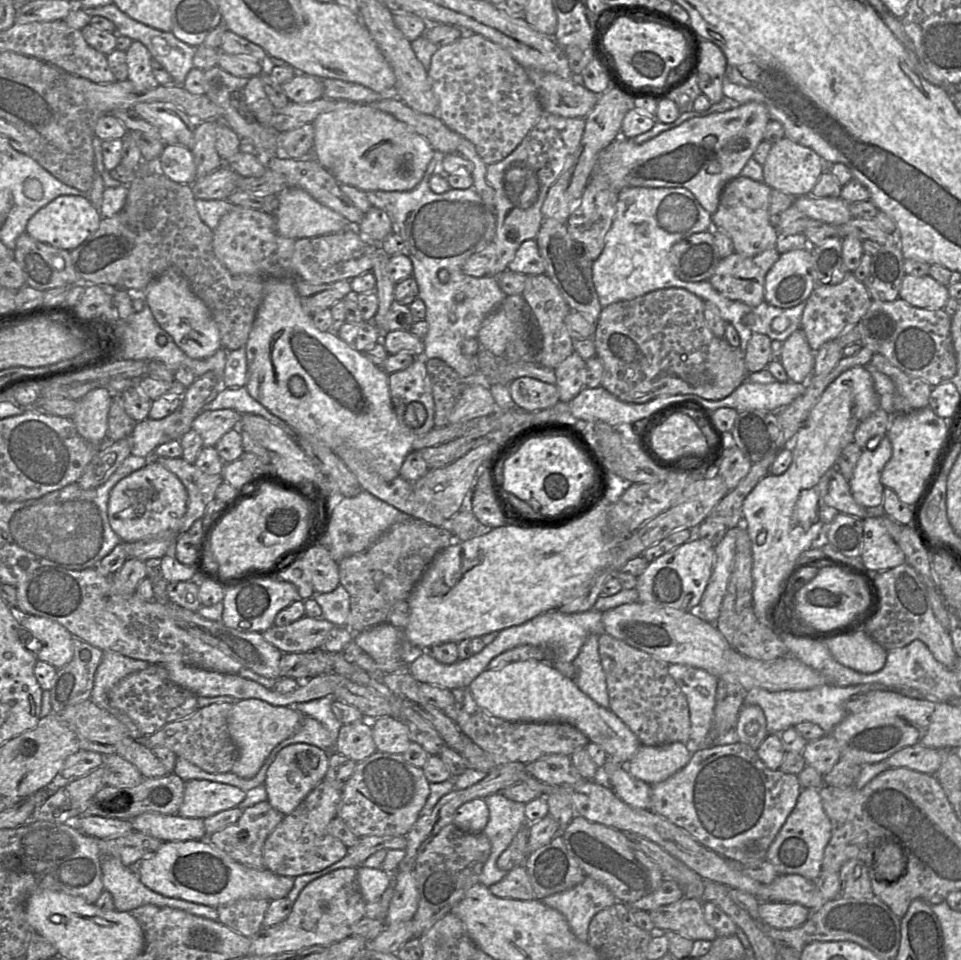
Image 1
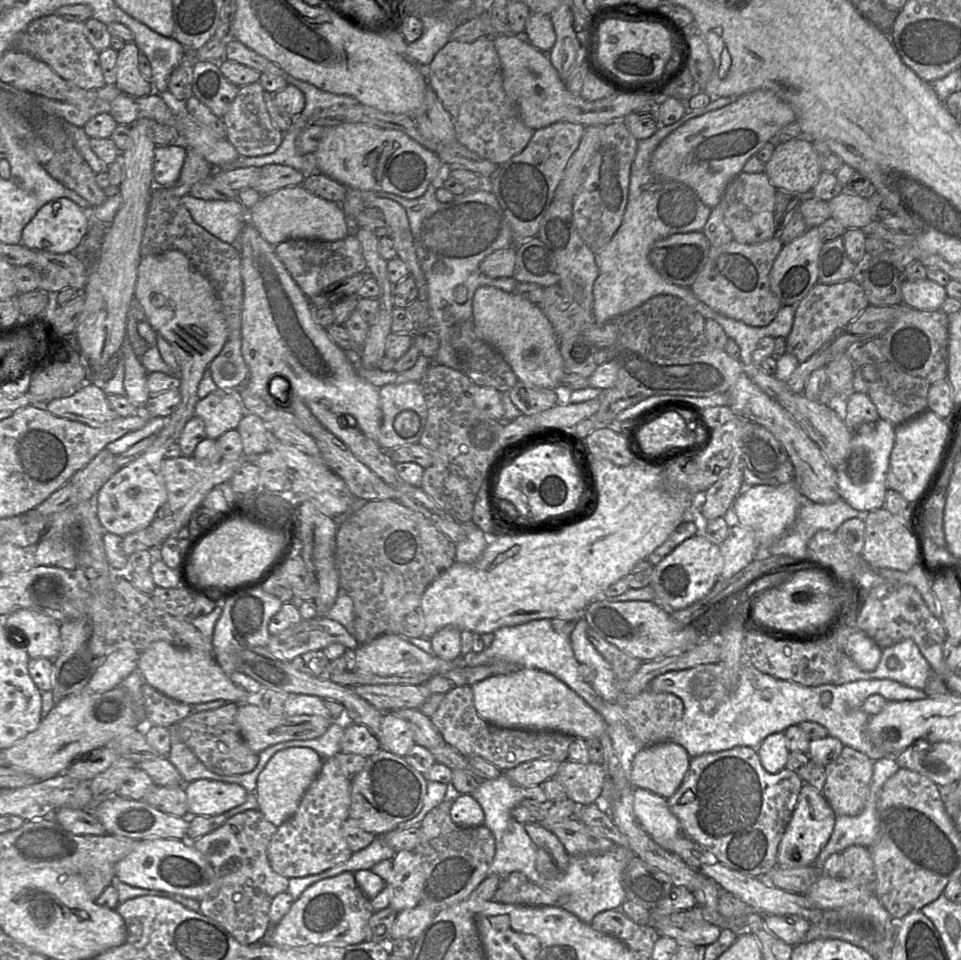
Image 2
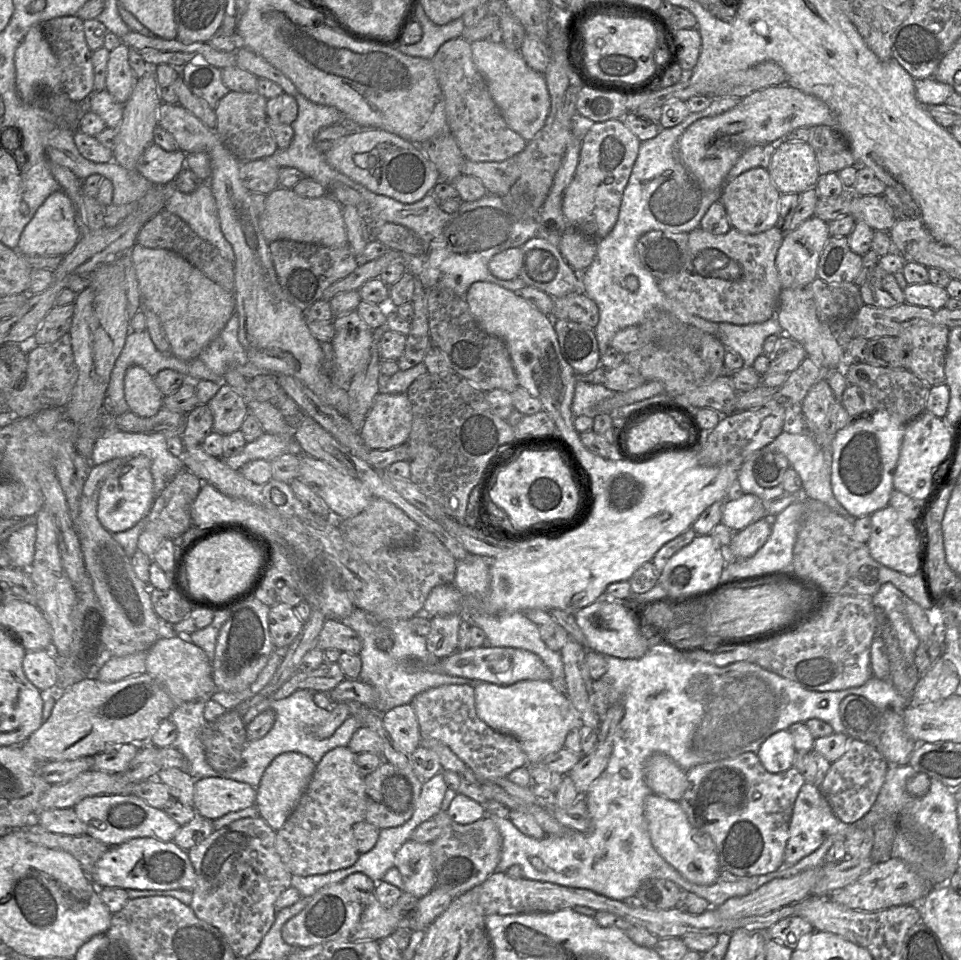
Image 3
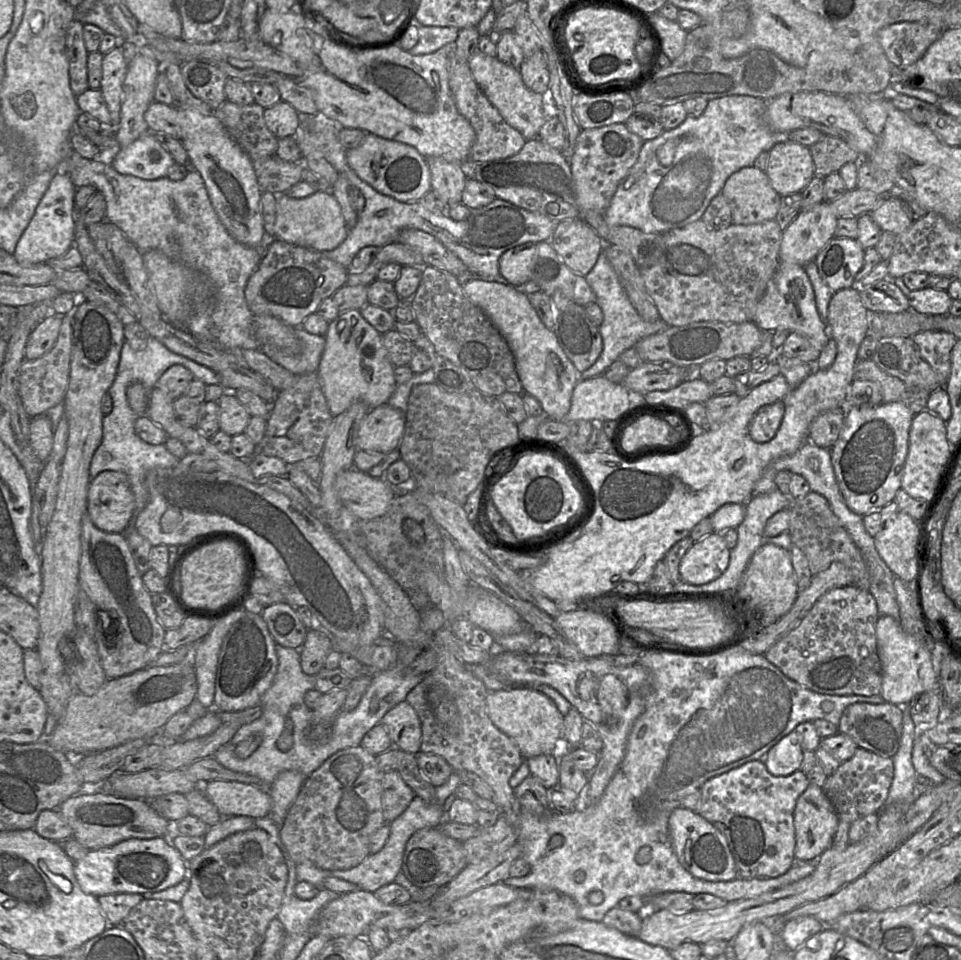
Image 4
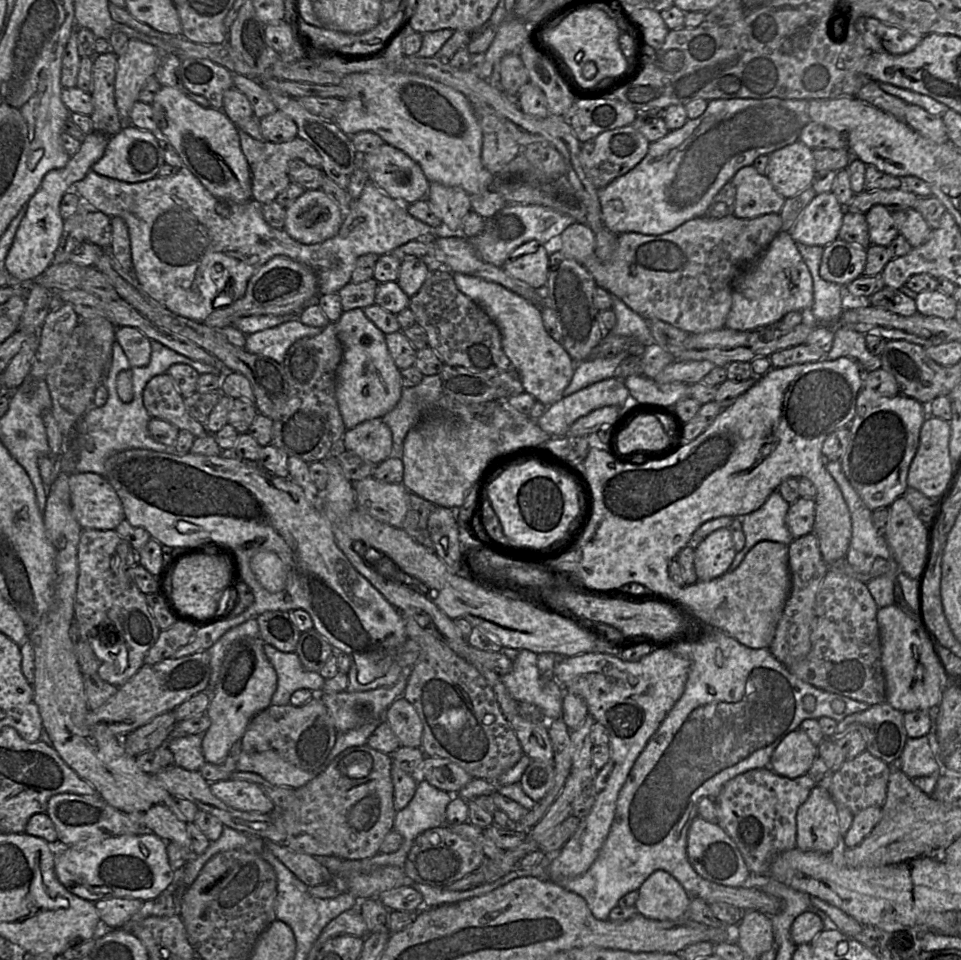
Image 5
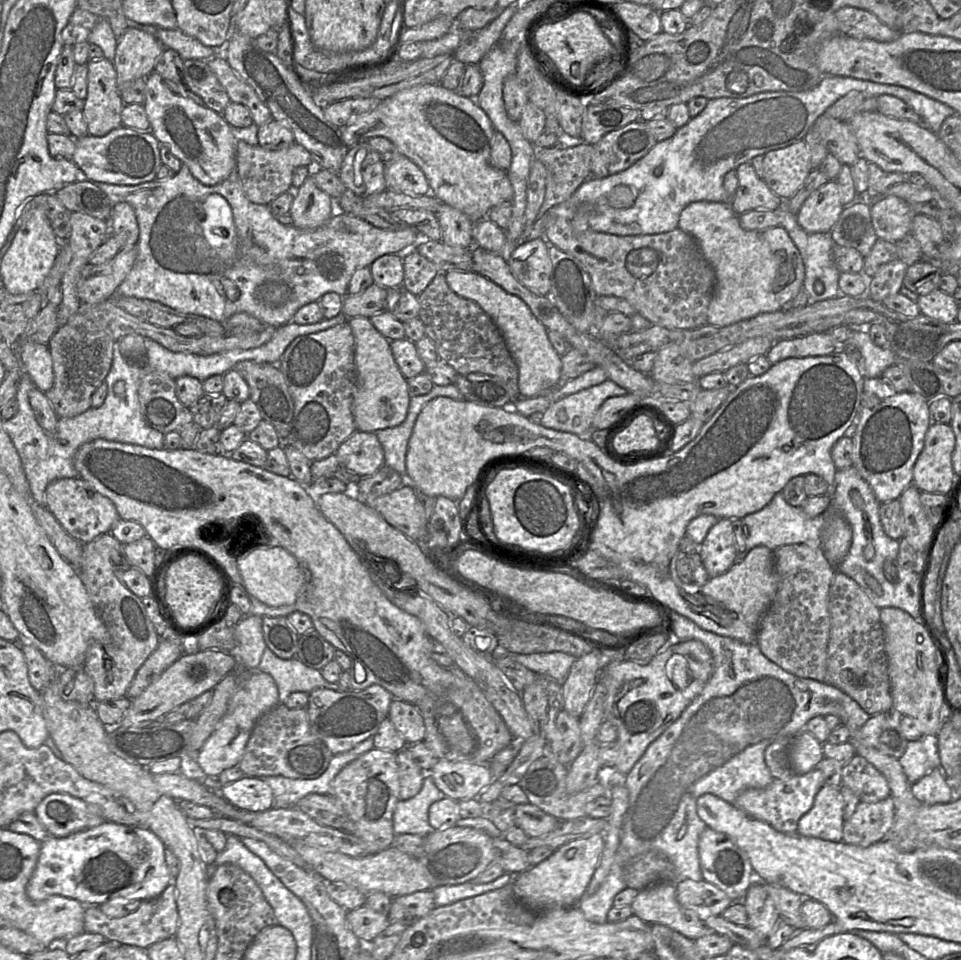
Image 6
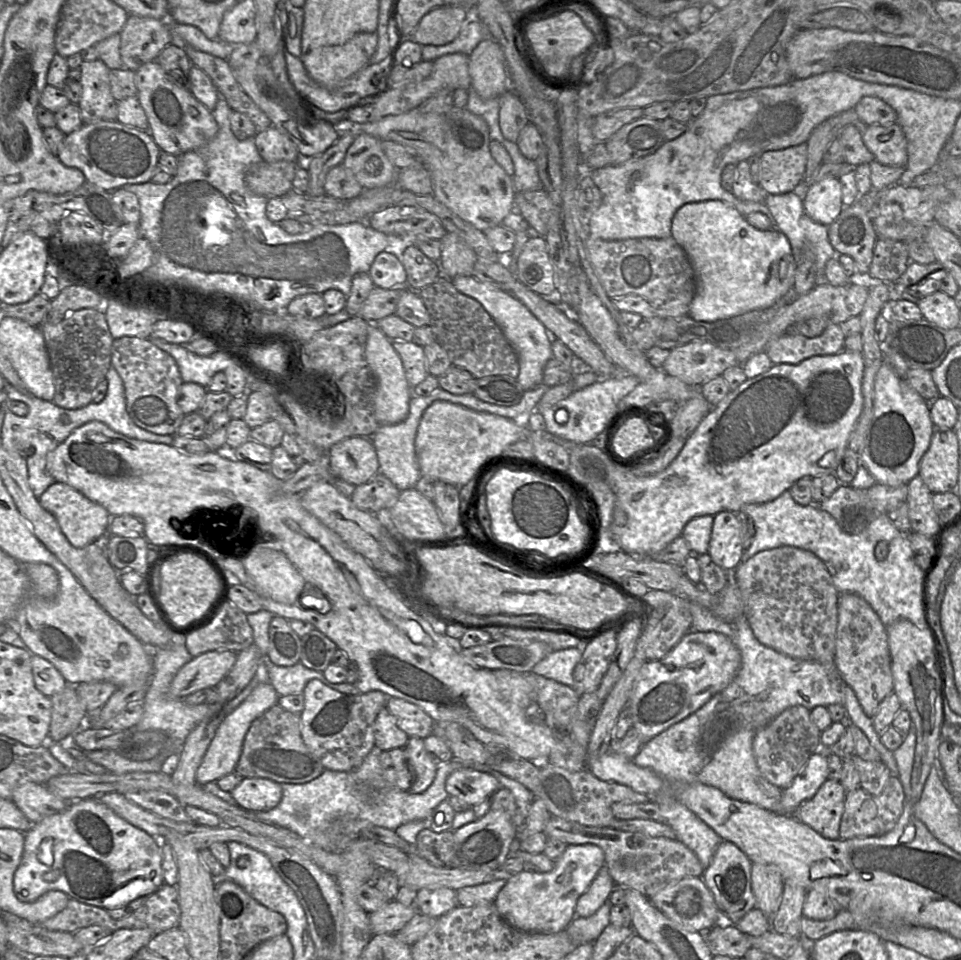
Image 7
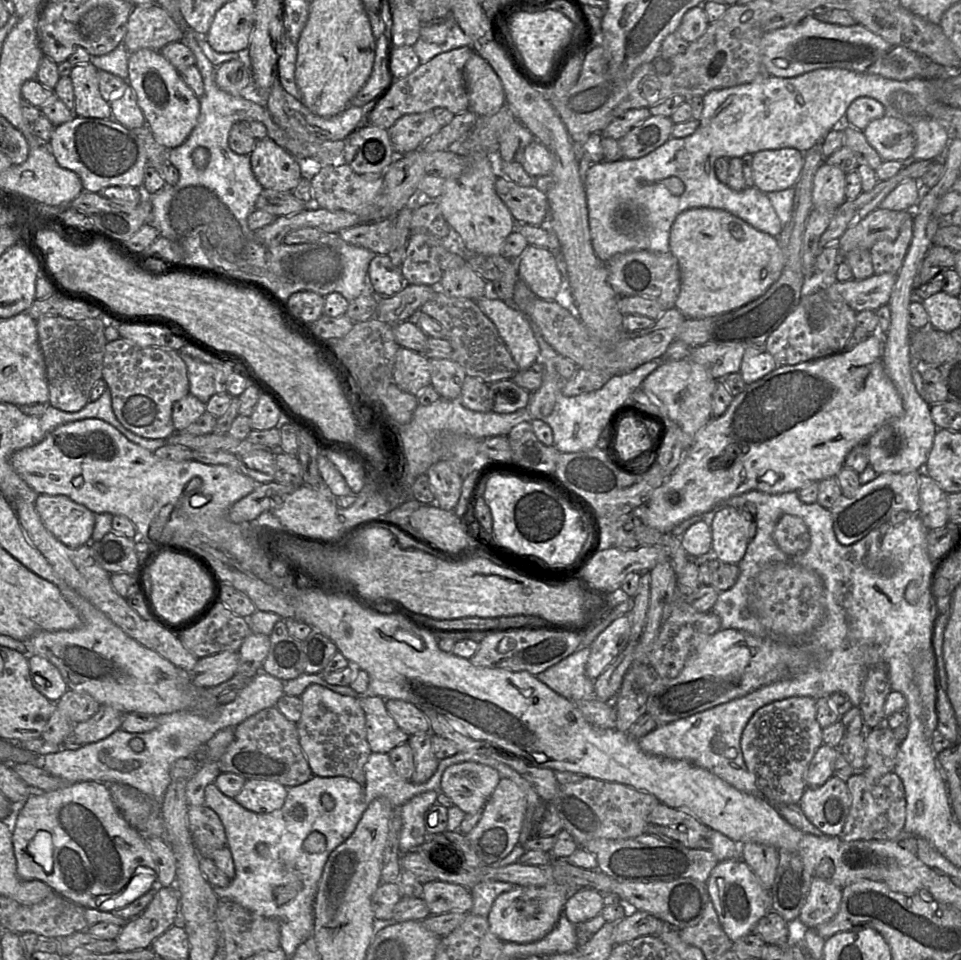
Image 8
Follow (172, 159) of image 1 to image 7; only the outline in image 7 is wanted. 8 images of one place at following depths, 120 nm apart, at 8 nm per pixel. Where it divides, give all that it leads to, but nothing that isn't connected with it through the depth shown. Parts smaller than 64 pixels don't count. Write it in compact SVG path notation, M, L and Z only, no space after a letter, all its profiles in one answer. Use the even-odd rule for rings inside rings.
M117 120L97 121L66 135L57 157L65 166L79 169L87 182L112 192L124 185L150 182L160 151L147 132Z

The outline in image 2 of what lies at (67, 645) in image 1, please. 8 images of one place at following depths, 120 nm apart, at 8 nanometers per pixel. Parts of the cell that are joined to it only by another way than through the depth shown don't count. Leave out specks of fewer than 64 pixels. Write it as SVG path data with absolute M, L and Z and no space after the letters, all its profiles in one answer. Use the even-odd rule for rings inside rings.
M19 609L4 617L3 621L5 630L6 624L9 623L23 631L24 640L20 639L21 634L17 630L10 632L21 643L18 645L27 650L30 658L47 658L54 661L58 657L61 650L61 629L60 624L52 617L29 609Z

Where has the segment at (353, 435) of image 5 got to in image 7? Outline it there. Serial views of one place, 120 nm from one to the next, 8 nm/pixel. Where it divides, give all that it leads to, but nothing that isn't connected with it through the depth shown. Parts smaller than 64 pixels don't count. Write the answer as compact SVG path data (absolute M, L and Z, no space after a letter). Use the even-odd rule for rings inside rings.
M349 437L327 451L331 478L341 479L354 486L369 482L379 473L376 449L368 437Z

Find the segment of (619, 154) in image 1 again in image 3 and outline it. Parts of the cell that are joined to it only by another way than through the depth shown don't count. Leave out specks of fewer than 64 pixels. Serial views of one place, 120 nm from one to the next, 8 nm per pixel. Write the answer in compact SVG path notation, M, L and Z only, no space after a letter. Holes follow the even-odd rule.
M789 85L767 87L745 96L726 112L692 123L677 142L677 154L700 188L711 192L723 188L729 171L748 148L776 144L794 129L819 125L835 127L824 101Z

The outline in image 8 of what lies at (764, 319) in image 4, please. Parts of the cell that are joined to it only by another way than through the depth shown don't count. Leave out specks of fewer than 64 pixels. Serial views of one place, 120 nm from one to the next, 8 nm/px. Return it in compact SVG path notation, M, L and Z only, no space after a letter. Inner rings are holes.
M692 208L680 213L670 230L670 252L677 258L681 288L675 307L686 319L700 320L736 310L763 295L778 280L785 256L777 237L761 232L733 214L713 208Z

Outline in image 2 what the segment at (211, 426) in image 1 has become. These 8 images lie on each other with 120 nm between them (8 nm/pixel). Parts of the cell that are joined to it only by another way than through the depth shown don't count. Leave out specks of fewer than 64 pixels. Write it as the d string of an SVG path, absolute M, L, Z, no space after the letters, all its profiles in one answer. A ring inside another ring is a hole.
M221 390L200 399L195 415L205 423L207 438L218 440L225 432L236 429L246 411L237 396L237 390Z

